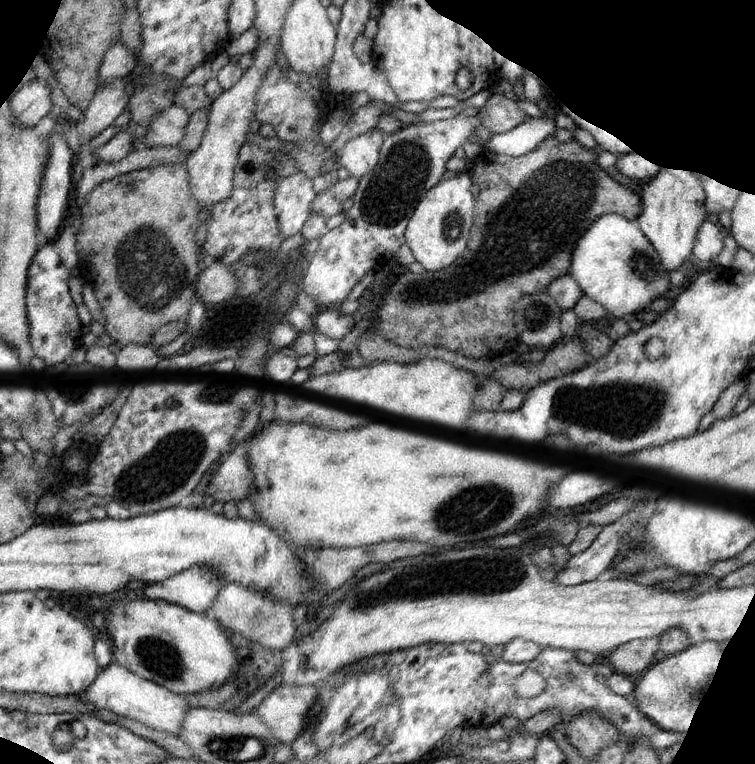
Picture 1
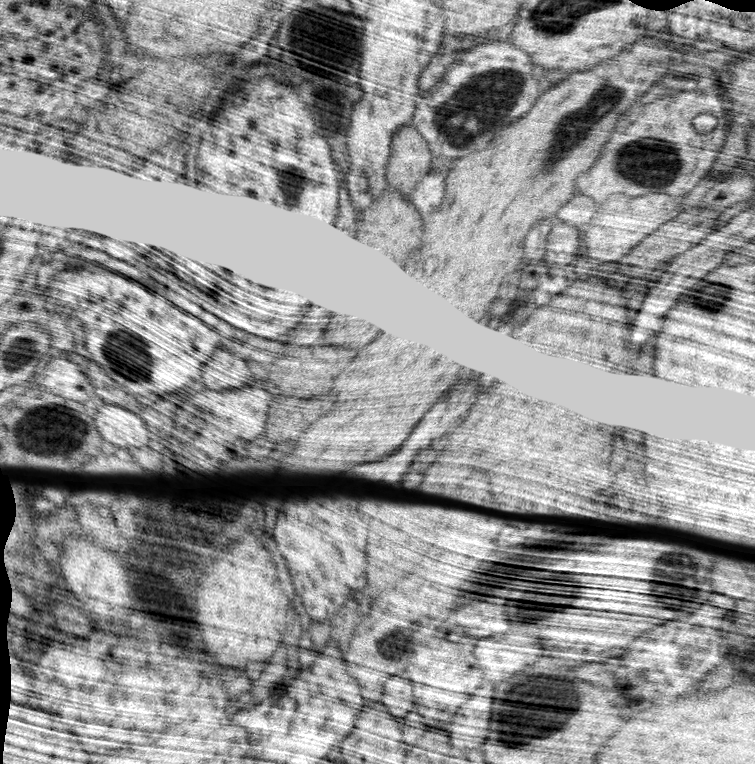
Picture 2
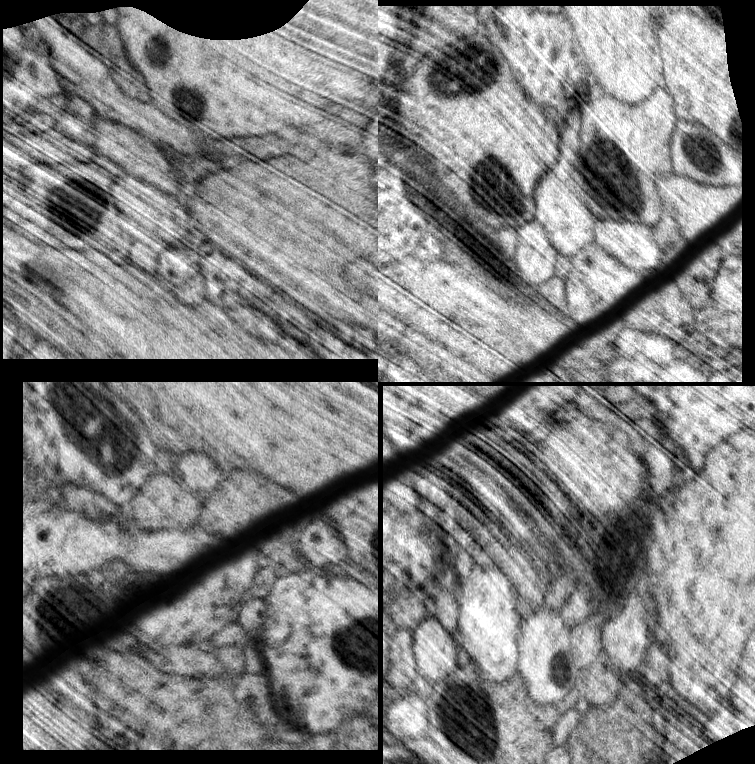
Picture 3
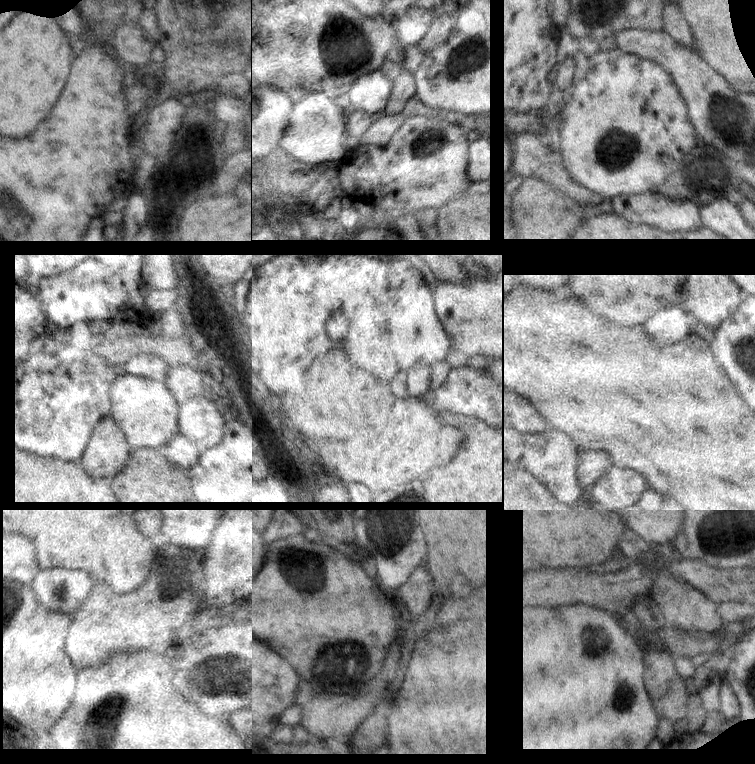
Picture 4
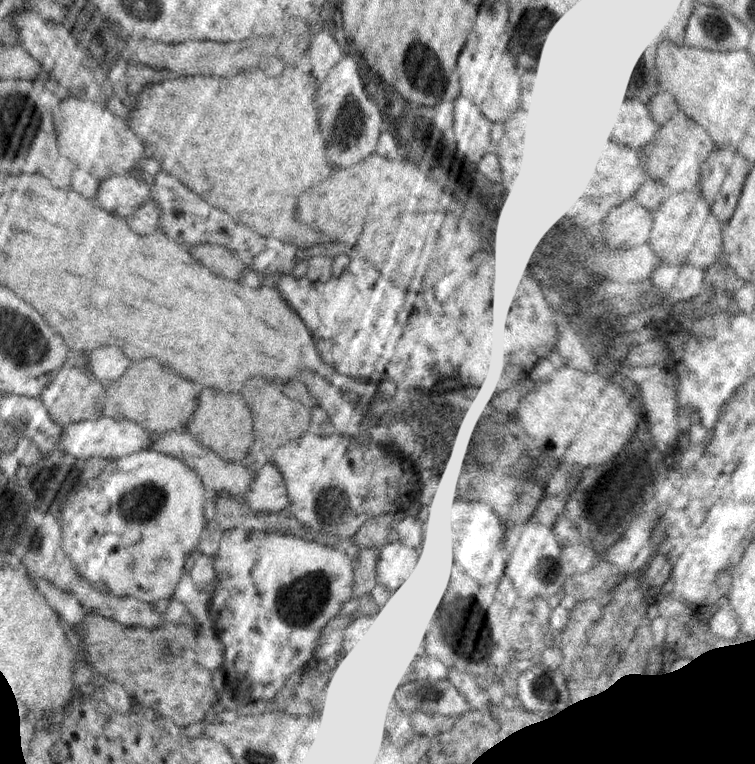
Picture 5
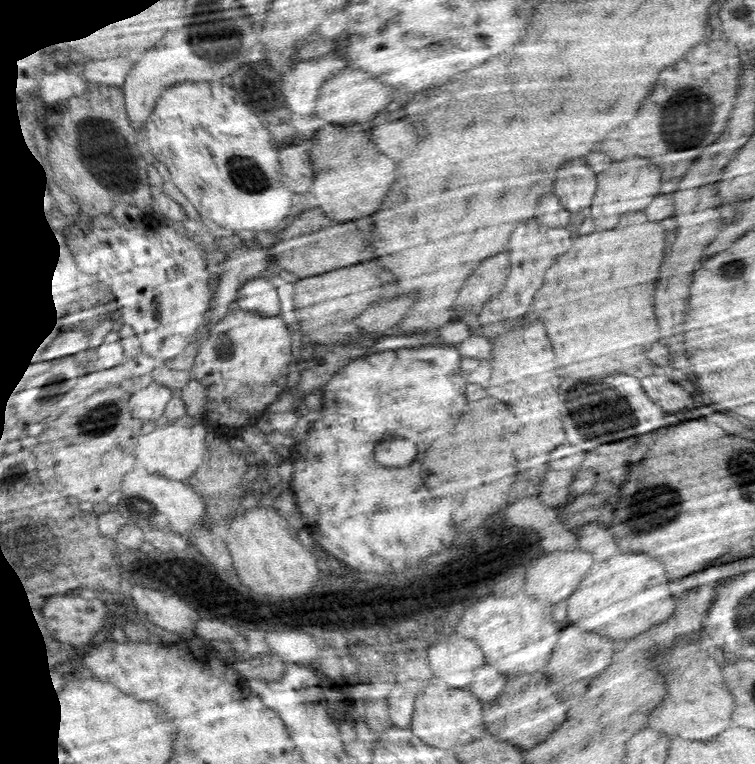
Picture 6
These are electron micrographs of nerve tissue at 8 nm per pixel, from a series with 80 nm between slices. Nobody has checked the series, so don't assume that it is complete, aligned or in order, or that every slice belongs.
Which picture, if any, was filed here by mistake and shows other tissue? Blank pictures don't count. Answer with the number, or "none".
1

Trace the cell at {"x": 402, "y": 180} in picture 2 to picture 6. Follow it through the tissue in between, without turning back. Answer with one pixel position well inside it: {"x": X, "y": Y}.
{"x": 352, "y": 97}

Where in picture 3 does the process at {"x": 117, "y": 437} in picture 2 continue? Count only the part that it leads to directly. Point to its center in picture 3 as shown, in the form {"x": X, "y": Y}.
{"x": 434, "y": 649}

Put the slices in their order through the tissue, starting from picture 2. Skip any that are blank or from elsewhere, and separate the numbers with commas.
2, 3, 5, 4, 6

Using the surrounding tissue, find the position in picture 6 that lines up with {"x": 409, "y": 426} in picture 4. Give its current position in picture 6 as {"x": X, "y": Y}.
{"x": 516, "y": 390}

